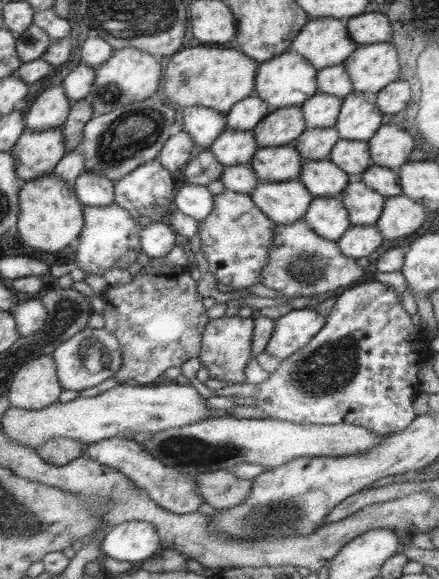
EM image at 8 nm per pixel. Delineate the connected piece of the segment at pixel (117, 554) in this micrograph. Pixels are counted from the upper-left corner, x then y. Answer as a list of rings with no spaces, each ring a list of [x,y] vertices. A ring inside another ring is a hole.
[[[128,521],[112,527],[101,542],[104,555],[121,562],[144,561],[161,548],[155,526],[143,521]]]

